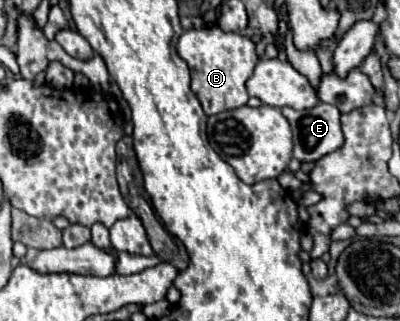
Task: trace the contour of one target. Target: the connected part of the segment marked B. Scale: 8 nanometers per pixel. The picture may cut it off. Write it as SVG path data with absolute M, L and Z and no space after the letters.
M210 24L202 30L186 30L178 40L178 54L190 66L192 90L208 116L240 108L248 102L246 80L252 76L258 62L256 44L250 38L236 32L224 32L218 24Z

